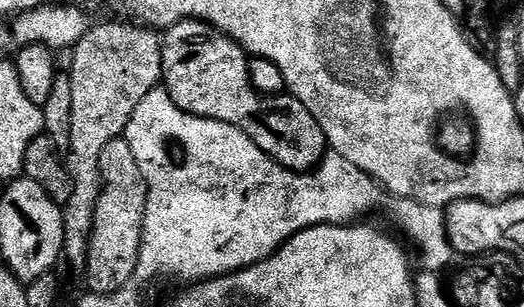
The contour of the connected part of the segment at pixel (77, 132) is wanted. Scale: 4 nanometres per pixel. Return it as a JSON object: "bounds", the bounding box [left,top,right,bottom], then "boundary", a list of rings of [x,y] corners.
{"bounds":[62,21,165,273],"boundary":[[[134,21],[123,23],[97,23],[87,31],[85,37],[70,52],[71,68],[69,74],[73,85],[73,121],[69,129],[69,145],[65,148],[65,162],[67,172],[73,181],[73,197],[62,204],[63,220],[65,221],[65,241],[63,253],[66,262],[71,262],[71,267],[79,273],[86,272],[89,241],[93,233],[93,221],[97,213],[97,201],[103,192],[103,178],[101,177],[101,152],[109,141],[124,138],[129,117],[137,105],[141,105],[145,93],[160,86],[165,75],[165,47],[159,44],[159,39],[154,30],[144,27]]]}

